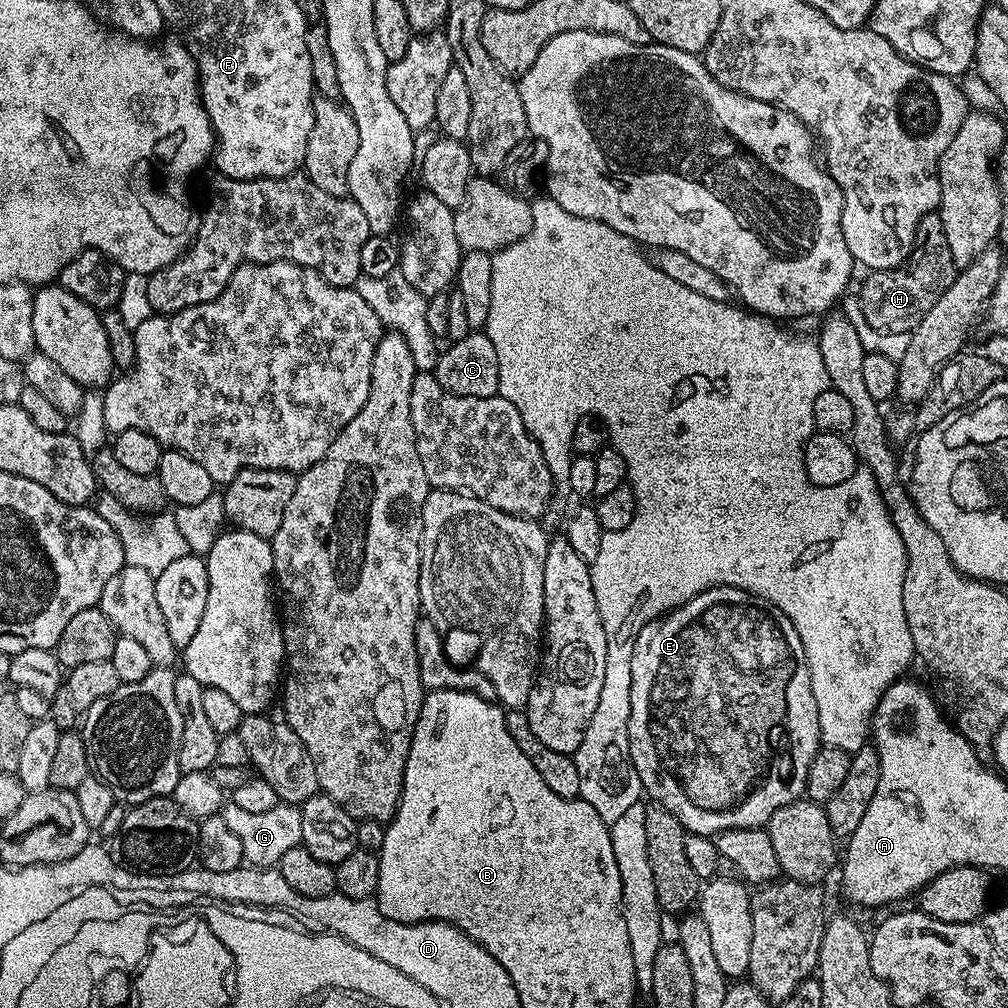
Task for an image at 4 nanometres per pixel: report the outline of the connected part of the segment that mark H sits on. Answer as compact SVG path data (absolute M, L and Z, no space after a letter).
M939 211L931 212L918 222L916 231L916 244L908 259L899 268L882 270L881 272L869 271L860 288L858 299L864 320L874 330L902 334L913 332L926 318L930 306L946 294L950 282L954 282L957 274L956 263L950 254L950 246L946 243L946 230L942 230L942 218Z

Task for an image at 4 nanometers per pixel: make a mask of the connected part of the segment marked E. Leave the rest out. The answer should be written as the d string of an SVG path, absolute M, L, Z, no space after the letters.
M708 588L704 592L699 592L694 599L680 605L679 608L674 608L671 612L665 612L657 620L651 620L646 626L642 626L642 630L634 642L634 658L630 658L630 726L628 727L628 737L630 738L630 758L638 770L641 789L647 795L649 792L655 803L660 804L666 810L670 810L670 814L674 814L674 818L678 818L678 822L682 822L685 833L693 836L715 837L718 832L734 830L735 828L764 828L769 818L774 814L774 810L782 810L782 806L793 804L794 801L805 795L804 787L808 781L810 762L814 762L816 753L822 747L820 727L818 726L818 706L814 702L814 690L810 686L810 670L806 662L806 654L802 650L802 638L798 638L798 630L794 630L790 618L786 618L786 614L782 614L782 610L778 610L770 602L766 602L757 596L751 596L749 592L744 592L741 588Z

